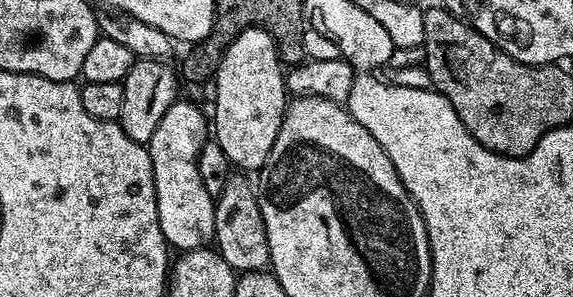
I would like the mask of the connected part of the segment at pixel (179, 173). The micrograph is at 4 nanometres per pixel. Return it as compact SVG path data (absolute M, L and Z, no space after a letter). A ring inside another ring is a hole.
M184 98L176 99L165 115L149 145L153 162L153 182L157 194L157 218L161 234L172 249L179 252L206 248L215 238L215 200L201 183L197 158L201 146L209 139L209 116Z

